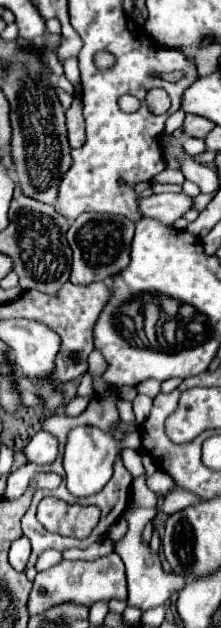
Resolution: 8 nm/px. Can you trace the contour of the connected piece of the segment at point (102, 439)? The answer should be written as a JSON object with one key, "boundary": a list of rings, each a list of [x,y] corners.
{"boundary":[[[79,426],[73,428],[69,432],[67,444],[65,444],[65,452],[63,452],[63,468],[65,468],[65,482],[67,482],[67,490],[77,496],[77,498],[85,498],[91,496],[95,492],[99,492],[113,476],[113,464],[115,458],[125,450],[125,448],[133,448],[139,450],[141,446],[141,436],[139,432],[133,432],[129,436],[125,436],[125,440],[115,440],[109,432],[103,432],[101,428],[95,426]]]}

